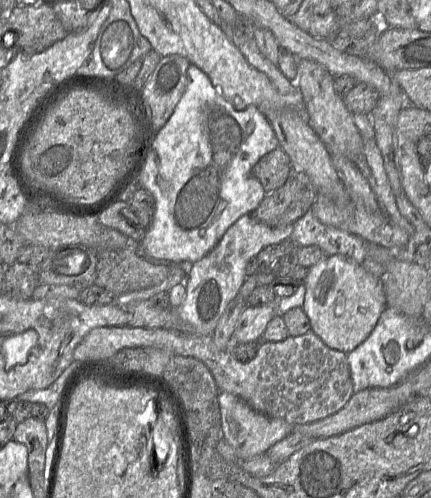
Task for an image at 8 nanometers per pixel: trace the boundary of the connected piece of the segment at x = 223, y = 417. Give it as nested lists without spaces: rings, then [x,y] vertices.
[[[226,391],[218,393],[218,408],[223,438],[234,448],[240,460],[266,453],[274,444],[292,432],[293,425],[285,420],[257,412],[239,397]]]

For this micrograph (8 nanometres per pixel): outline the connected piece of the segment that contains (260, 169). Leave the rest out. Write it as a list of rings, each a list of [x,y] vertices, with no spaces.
[[[277,147],[260,158],[251,174],[267,193],[283,186],[292,171],[290,157],[281,147]]]

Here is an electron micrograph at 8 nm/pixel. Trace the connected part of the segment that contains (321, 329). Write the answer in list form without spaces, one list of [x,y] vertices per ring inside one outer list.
[[[327,255],[310,267],[306,281],[302,309],[311,323],[311,331],[324,343],[348,353],[371,334],[386,308],[383,281],[368,272],[353,259],[340,255]]]

